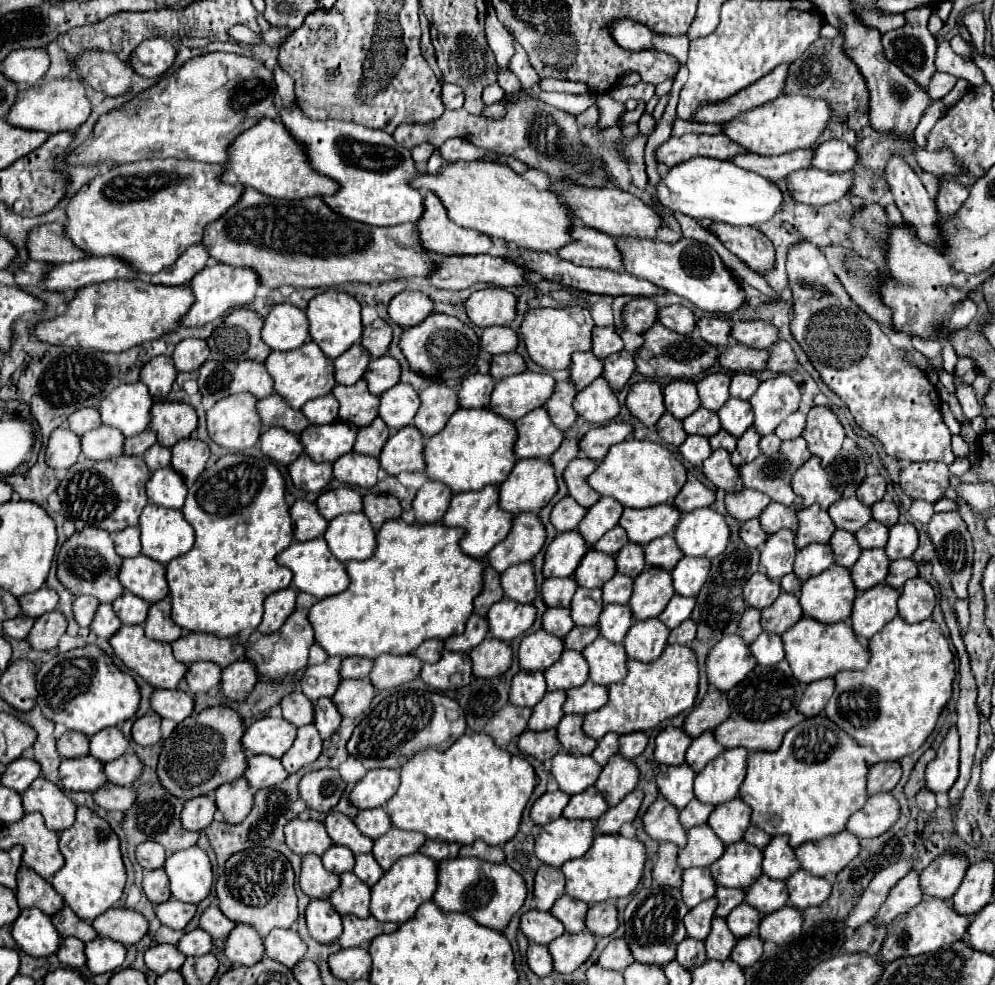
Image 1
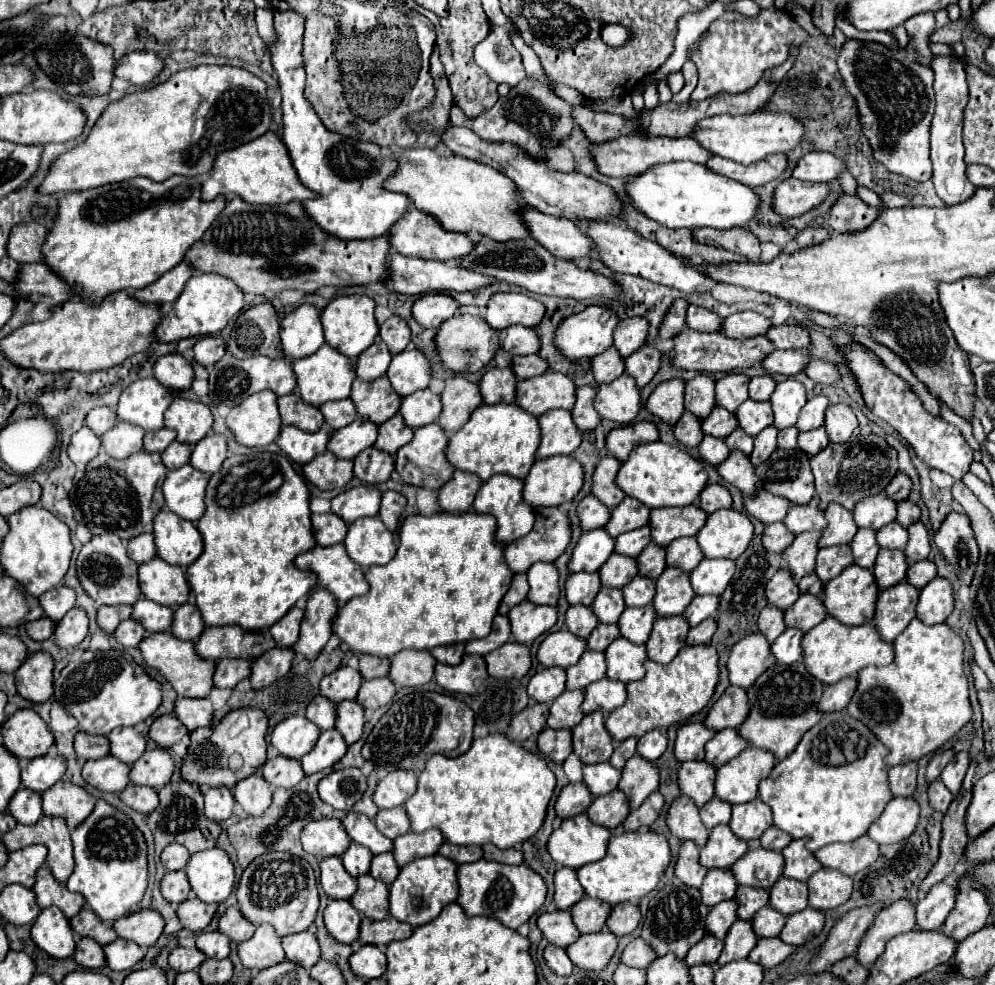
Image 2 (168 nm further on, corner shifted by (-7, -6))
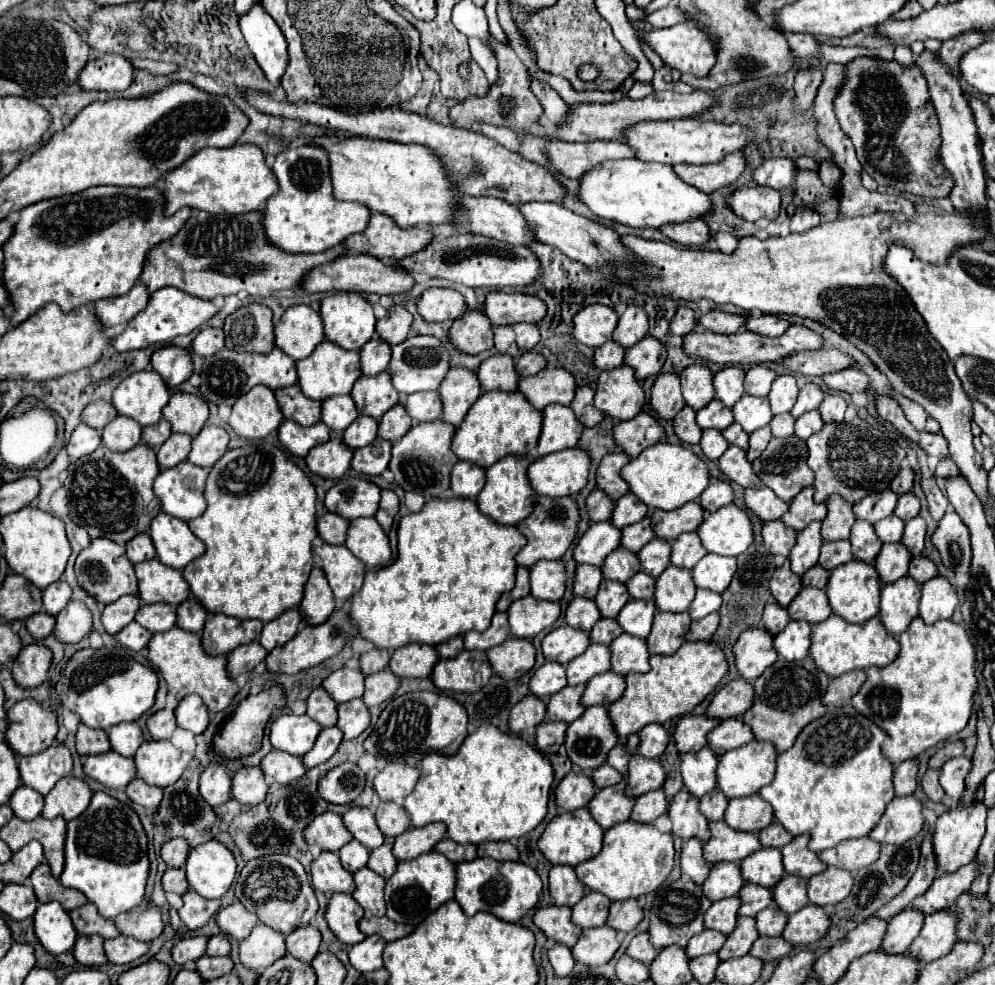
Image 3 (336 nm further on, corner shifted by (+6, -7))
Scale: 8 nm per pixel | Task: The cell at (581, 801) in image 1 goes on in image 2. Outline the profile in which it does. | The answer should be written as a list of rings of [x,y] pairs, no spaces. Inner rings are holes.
[[[614,789],[608,795],[600,795],[592,801],[592,805],[588,807],[588,817],[598,823],[604,825],[608,829],[616,829],[624,823],[624,819],[630,813],[630,805],[626,795],[620,789]]]

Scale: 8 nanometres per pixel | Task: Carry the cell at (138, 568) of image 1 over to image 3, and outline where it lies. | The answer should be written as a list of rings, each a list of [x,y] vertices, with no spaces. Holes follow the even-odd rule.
[[[157,558],[135,564],[135,574],[139,580],[139,598],[145,604],[165,602],[177,608],[181,602],[177,598],[187,598],[187,582],[179,570],[161,564]]]

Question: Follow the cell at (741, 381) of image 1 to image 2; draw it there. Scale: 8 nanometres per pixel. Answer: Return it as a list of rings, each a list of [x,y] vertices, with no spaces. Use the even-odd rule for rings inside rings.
[[[762,375],[762,377],[754,377],[750,381],[750,399],[754,401],[768,401],[770,395],[776,389],[776,381],[772,379],[772,375]]]

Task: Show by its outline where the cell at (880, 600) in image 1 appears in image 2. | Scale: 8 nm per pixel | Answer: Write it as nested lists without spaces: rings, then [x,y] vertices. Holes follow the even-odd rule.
[[[908,581],[880,591],[876,603],[874,625],[884,641],[892,643],[916,617],[916,603],[920,591]]]

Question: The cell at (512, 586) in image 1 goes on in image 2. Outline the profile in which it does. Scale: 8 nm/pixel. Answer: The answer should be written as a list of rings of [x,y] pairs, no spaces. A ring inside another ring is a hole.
[[[534,563],[528,569],[528,601],[538,605],[556,605],[560,599],[560,573],[554,563]]]

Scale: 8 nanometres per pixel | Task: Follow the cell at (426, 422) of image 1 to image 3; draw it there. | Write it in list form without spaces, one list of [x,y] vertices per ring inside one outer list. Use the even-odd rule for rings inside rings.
[[[451,368],[439,386],[439,396],[443,402],[441,420],[459,426],[467,410],[475,404],[481,394],[483,390],[479,388],[479,380],[471,370]]]

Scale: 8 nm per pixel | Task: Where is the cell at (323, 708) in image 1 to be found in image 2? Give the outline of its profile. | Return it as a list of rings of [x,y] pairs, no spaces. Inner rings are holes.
[[[340,701],[336,709],[338,709],[336,729],[344,735],[348,745],[356,743],[364,733],[364,723],[366,723],[364,707],[360,707],[356,701]]]

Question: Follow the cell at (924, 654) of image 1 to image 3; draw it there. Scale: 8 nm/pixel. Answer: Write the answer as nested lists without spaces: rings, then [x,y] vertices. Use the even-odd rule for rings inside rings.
[[[915,618],[909,628],[899,636],[899,656],[883,668],[867,668],[867,680],[861,684],[859,692],[851,698],[851,706],[869,718],[873,724],[883,728],[889,736],[889,744],[883,756],[889,758],[891,764],[901,764],[907,758],[917,758],[927,748],[937,746],[949,736],[961,732],[971,716],[973,708],[973,692],[977,686],[975,680],[975,648],[965,634],[963,626],[953,624],[951,620],[939,620],[935,624],[925,624],[921,618]]]

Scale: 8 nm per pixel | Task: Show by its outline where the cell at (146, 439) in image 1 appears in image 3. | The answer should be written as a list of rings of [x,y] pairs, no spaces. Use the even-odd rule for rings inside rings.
[[[161,420],[159,424],[155,424],[151,428],[143,428],[141,442],[151,448],[159,448],[169,436],[171,436],[171,424],[167,420]]]

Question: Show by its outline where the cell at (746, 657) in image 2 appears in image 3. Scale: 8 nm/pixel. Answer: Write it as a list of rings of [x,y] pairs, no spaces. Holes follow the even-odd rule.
[[[761,628],[747,630],[737,638],[733,646],[733,656],[735,668],[739,670],[741,678],[753,682],[765,672],[765,668],[769,668],[777,660],[777,652],[771,640],[773,636]]]

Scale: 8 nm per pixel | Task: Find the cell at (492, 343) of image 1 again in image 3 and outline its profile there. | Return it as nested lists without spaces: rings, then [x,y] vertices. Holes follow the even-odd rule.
[[[511,324],[515,332],[515,344],[521,350],[531,350],[539,342],[539,330],[535,324]]]

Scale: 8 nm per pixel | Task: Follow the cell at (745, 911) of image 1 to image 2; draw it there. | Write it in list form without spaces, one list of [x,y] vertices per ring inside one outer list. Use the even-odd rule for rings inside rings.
[[[762,907],[752,919],[752,927],[758,937],[778,937],[784,923],[786,923],[786,915],[774,911],[772,907]]]

